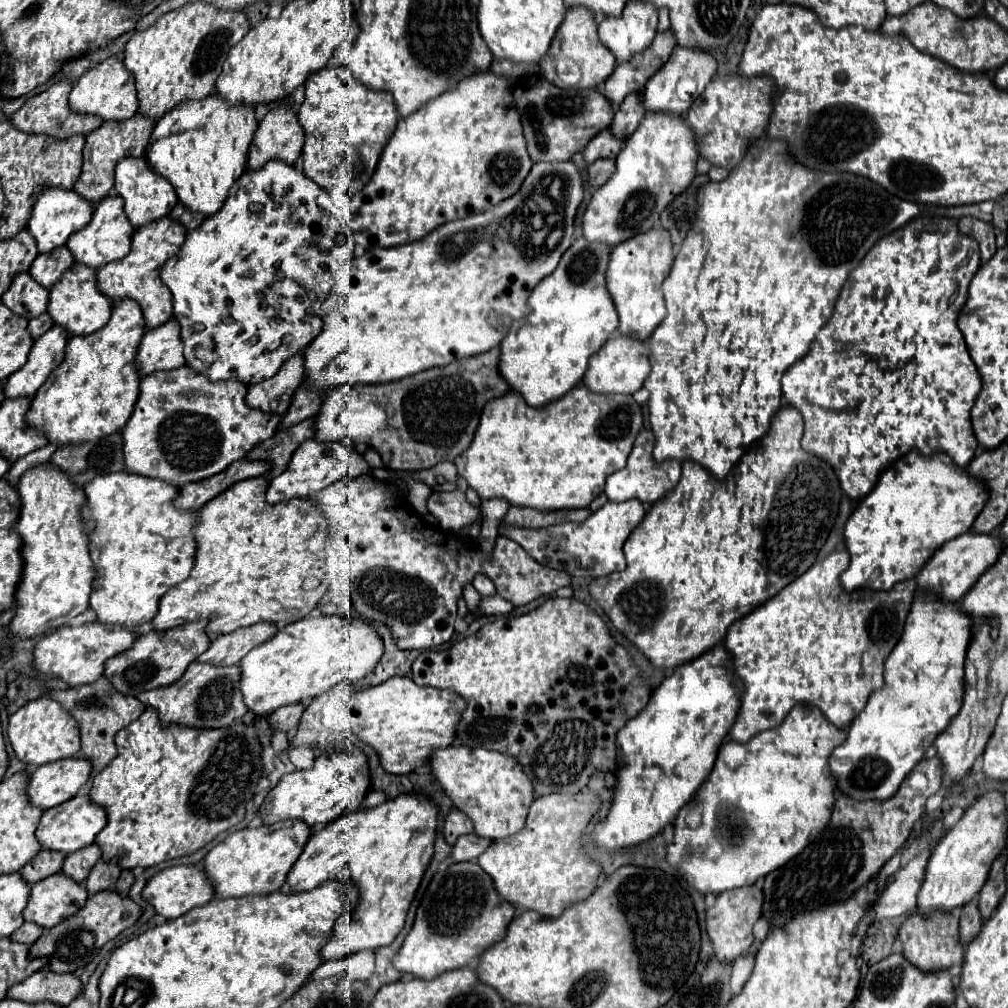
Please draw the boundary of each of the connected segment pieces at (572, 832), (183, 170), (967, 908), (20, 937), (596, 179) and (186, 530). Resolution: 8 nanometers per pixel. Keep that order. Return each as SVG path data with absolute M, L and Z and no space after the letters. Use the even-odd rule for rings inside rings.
M579 791L575 795L557 793L557 795L545 795L535 799L529 807L525 829L521 829L519 833L507 839L493 841L487 847L487 851L477 859L479 867L485 869L485 873L493 879L499 897L503 901L509 901L517 911L535 911L541 917L549 917L549 919L559 917L569 905L575 905L585 897L589 897L593 893L593 879L599 875L599 867L581 853L579 837L585 825L589 823L589 819L593 817L593 813L597 811L597 807L599 807L597 797L589 791Z
M209 95L201 101L177 105L167 117L161 117L155 123L145 157L157 175L171 181L183 207L191 213L209 217L221 209L235 179L241 177L255 129L257 121L253 105L231 107L225 101L219 101L217 95Z
M977 899L963 905L961 907L961 921L959 921L959 933L961 933L959 941L961 941L961 945L967 945L981 931L981 925L983 925L983 921L981 921L981 915L977 911Z
M23 923L15 933L11 933L11 941L23 943L23 945L31 945L39 935L41 935L41 927L35 923Z
M599 159L593 165L589 165L589 185L591 187L601 187L611 173L615 171L615 161L613 159Z
M125 471L95 477L95 481L83 485L83 491L85 503L81 507L81 521L95 525L89 533L89 553L97 569L97 585L91 593L89 607L95 611L97 621L103 625L137 629L157 615L159 599L169 591L169 587L189 577L195 553L191 527L195 523L197 511L187 513L171 505L171 501L177 497L177 487L167 485L161 479L147 479Z

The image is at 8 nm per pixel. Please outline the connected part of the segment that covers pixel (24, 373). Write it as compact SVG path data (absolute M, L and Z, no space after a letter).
M61 327L49 329L41 335L29 353L27 363L17 369L7 381L3 383L3 393L7 399L17 397L33 397L33 393L47 381L51 371L63 361L67 345L67 331Z

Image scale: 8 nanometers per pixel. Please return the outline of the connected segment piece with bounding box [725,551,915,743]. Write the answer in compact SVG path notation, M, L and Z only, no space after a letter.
M835 551L831 553L827 559L823 559L821 563L815 563L807 573L803 573L803 577L799 577L799 581L793 581L791 585L787 585L785 589L781 589L771 601L765 601L763 605L759 605L759 609L755 609L753 613L749 613L747 617L743 617L743 621L735 621L735 625L731 625L731 629L727 631L725 637L725 649L729 651L729 655L733 657L733 669L735 669L735 677L743 683L743 691L741 691L741 707L739 713L735 717L735 723L731 725L727 739L737 741L737 743L747 743L755 733L777 727L787 713L795 707L795 705L813 705L817 709L821 709L821 713L825 715L825 719L829 723L833 723L837 729L845 729L857 715L859 711L865 707L869 695L873 689L881 689L883 685L883 663L887 659L887 655L893 651L893 645L899 641L903 627L905 627L905 619L909 613L909 607L913 603L913 593L915 593L915 581L907 579L903 583L897 583L891 591L871 591L871 589L859 589L859 593L845 593L841 589L839 583L839 575L847 569L849 565L849 555L847 551Z

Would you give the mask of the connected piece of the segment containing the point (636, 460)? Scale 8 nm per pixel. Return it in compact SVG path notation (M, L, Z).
M649 429L641 431L633 443L633 451L629 455L629 461L625 465L625 469L613 473L607 477L607 485L605 485L605 495L609 497L609 501L629 501L629 499L639 499L645 505L653 505L655 501L659 501L661 497L665 497L671 489L675 489L675 485L681 479L681 463L679 461L663 461L657 463L651 455L653 451L653 433Z

